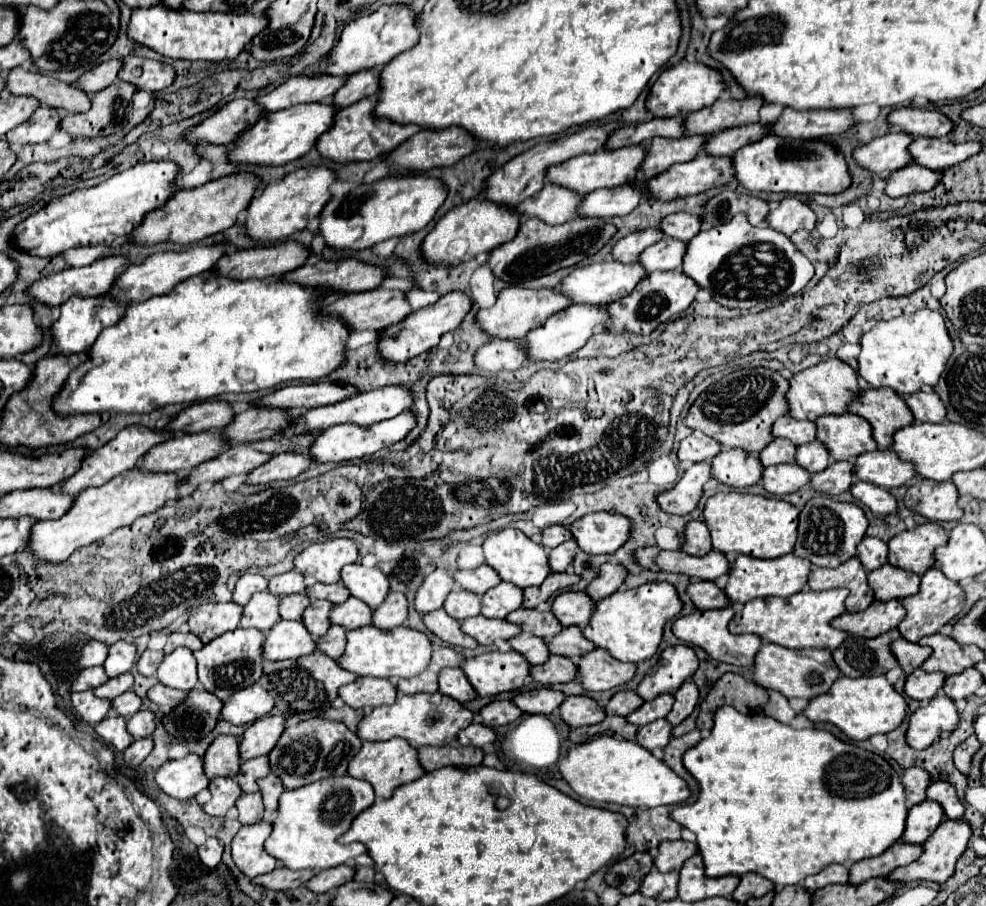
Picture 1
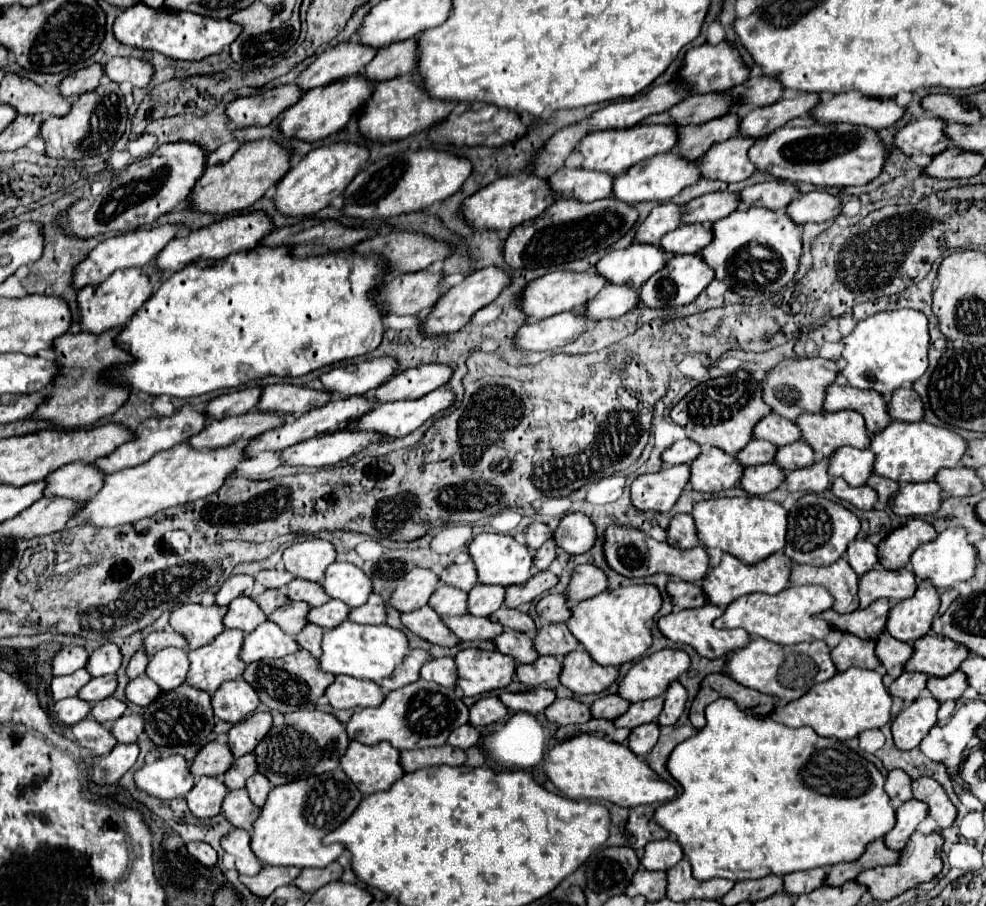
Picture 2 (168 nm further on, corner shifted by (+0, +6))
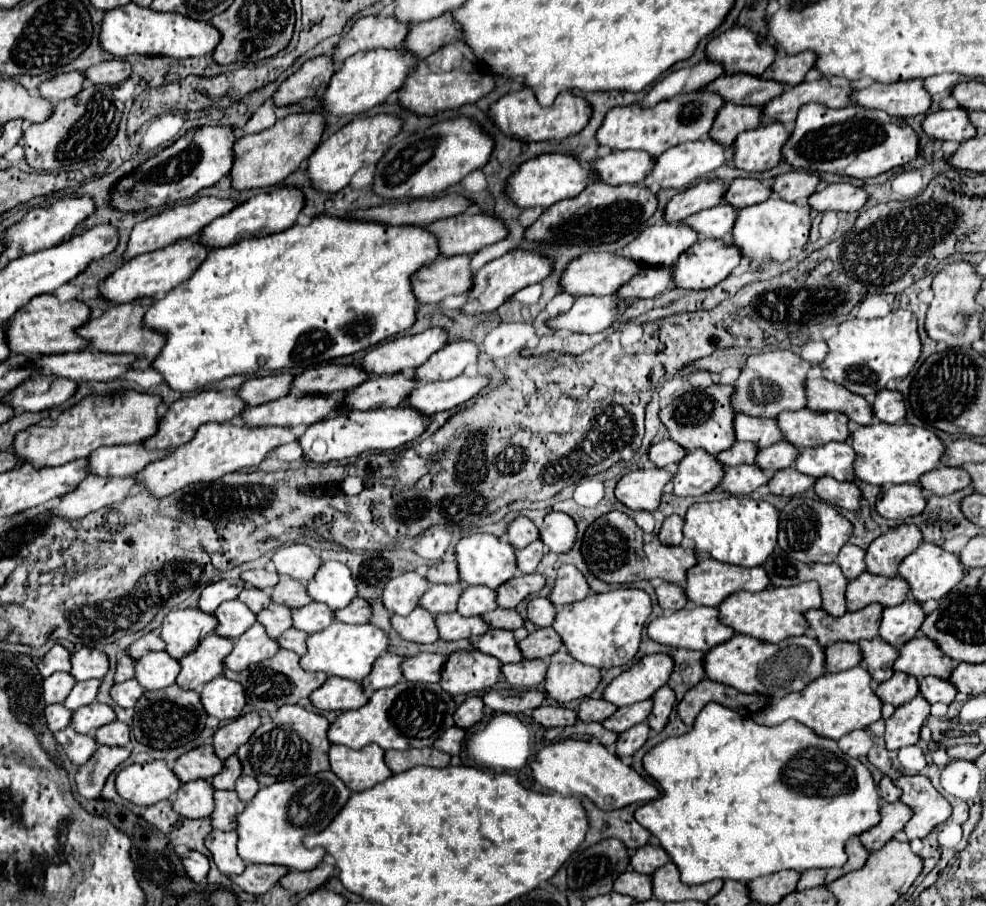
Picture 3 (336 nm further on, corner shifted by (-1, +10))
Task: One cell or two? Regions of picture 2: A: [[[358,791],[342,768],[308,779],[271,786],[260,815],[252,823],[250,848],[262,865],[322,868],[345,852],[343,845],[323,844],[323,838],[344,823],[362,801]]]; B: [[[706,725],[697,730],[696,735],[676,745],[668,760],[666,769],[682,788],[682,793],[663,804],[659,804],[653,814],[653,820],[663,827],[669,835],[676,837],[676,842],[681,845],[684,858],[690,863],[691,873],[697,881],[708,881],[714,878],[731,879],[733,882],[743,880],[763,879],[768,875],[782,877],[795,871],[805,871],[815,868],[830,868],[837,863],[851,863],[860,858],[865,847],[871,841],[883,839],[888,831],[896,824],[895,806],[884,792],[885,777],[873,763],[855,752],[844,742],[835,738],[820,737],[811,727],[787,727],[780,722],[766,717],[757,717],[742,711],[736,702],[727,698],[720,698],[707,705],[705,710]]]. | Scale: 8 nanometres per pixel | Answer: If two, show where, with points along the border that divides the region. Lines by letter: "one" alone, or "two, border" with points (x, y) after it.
A: one
B: one

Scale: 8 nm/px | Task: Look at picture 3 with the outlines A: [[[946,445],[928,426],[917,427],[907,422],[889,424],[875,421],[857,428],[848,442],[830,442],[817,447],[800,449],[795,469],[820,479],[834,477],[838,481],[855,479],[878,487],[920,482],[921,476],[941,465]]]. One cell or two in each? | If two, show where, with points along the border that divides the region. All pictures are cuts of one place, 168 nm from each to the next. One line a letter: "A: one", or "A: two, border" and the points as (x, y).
A: two, border (849, 441), (856, 455), (853, 463), (854, 476), (856, 478)

